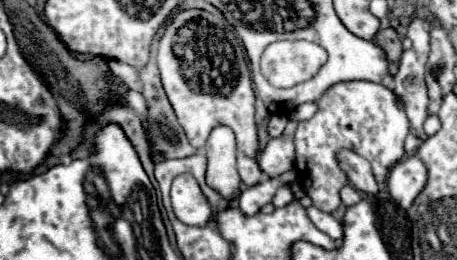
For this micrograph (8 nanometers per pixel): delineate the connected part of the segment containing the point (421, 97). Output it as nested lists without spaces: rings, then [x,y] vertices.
[[[412,19],[410,25],[408,25],[408,33],[406,37],[412,41],[412,49],[404,51],[402,53],[402,59],[400,59],[400,69],[398,73],[394,75],[394,93],[396,97],[402,101],[404,105],[404,111],[412,123],[412,129],[416,131],[416,137],[420,141],[426,141],[428,135],[424,133],[422,125],[428,117],[428,93],[426,93],[426,83],[424,83],[424,63],[428,61],[428,43],[430,43],[430,29],[432,29],[432,23],[426,21],[426,19]]]

